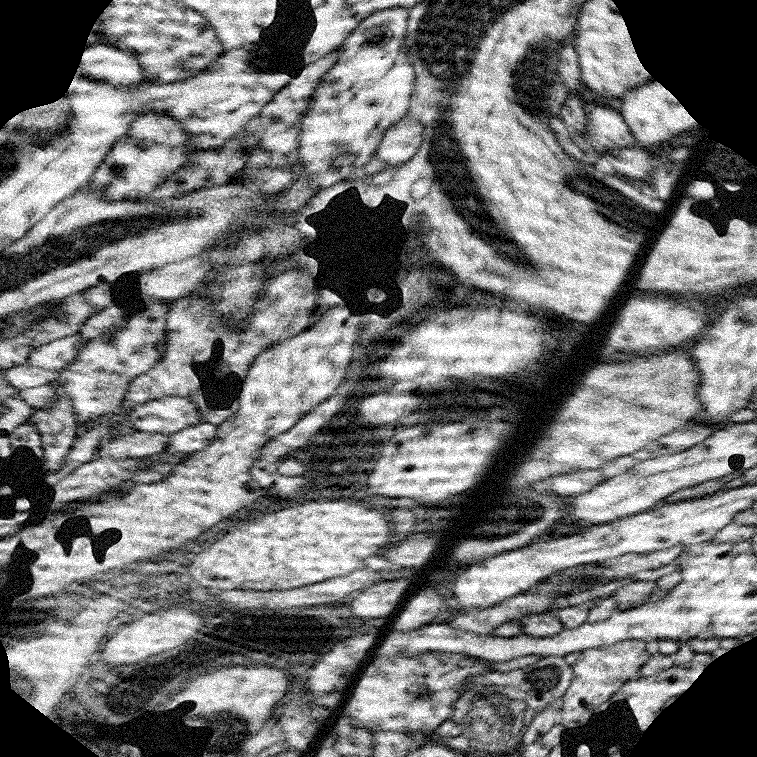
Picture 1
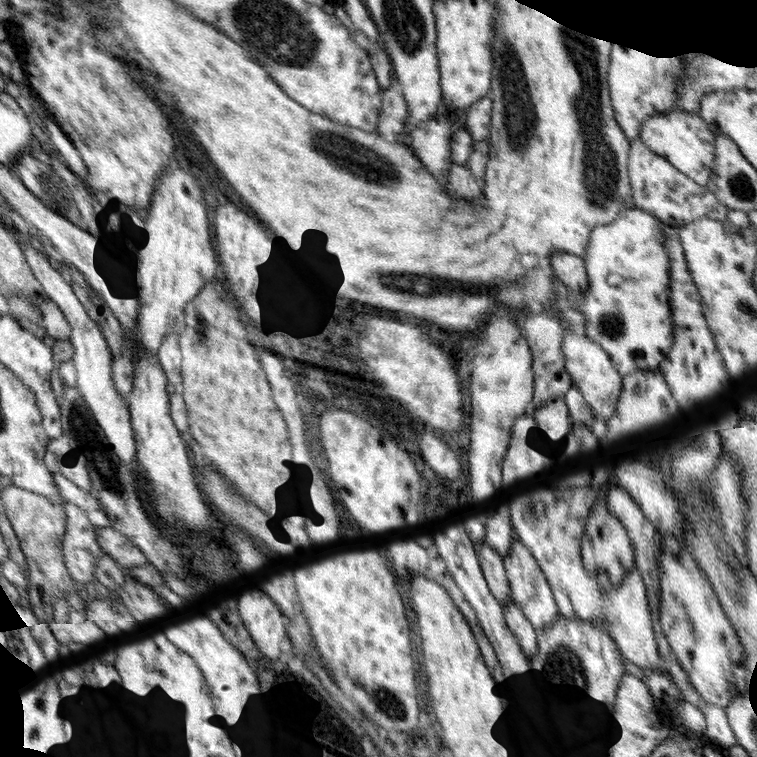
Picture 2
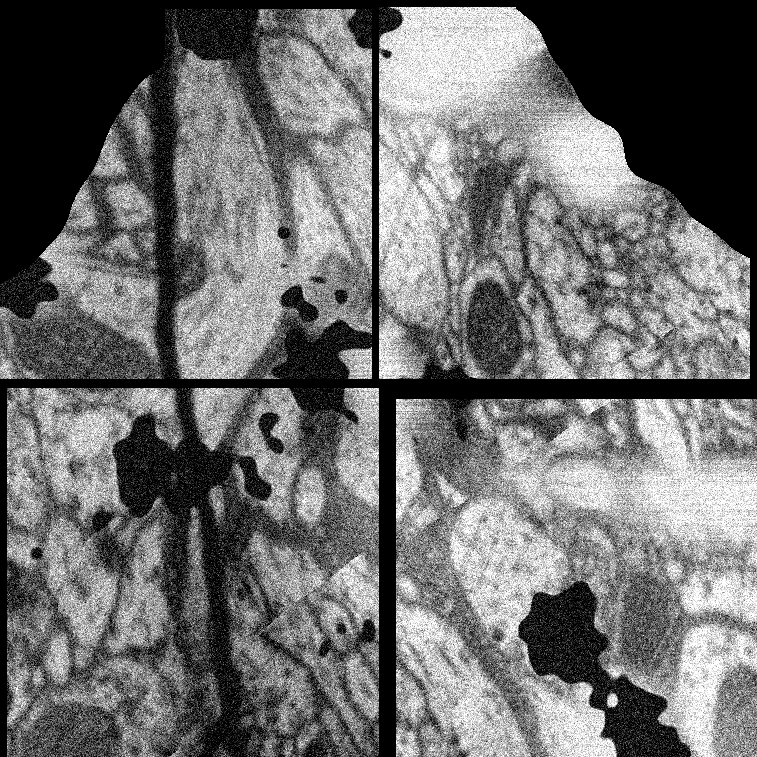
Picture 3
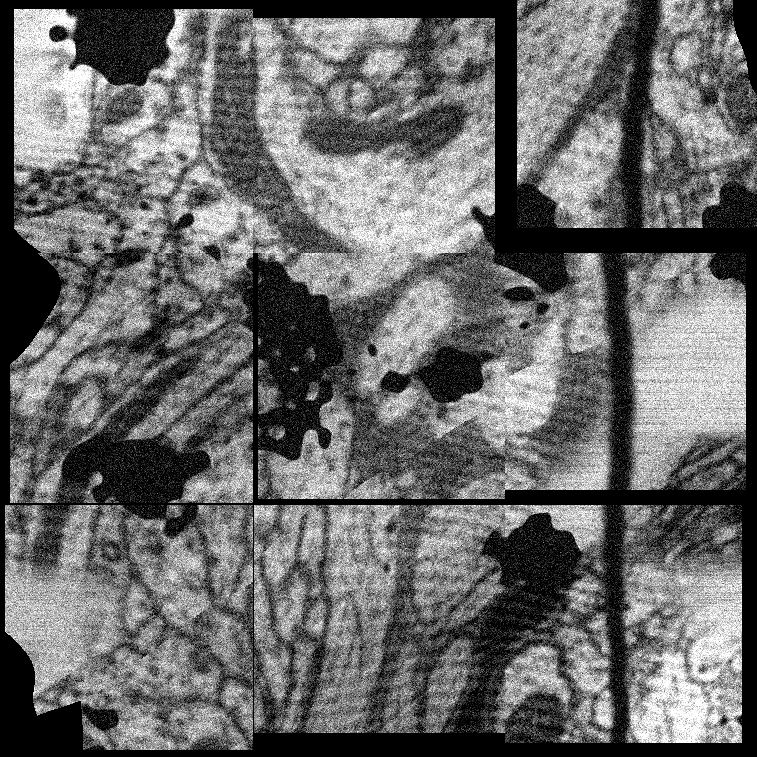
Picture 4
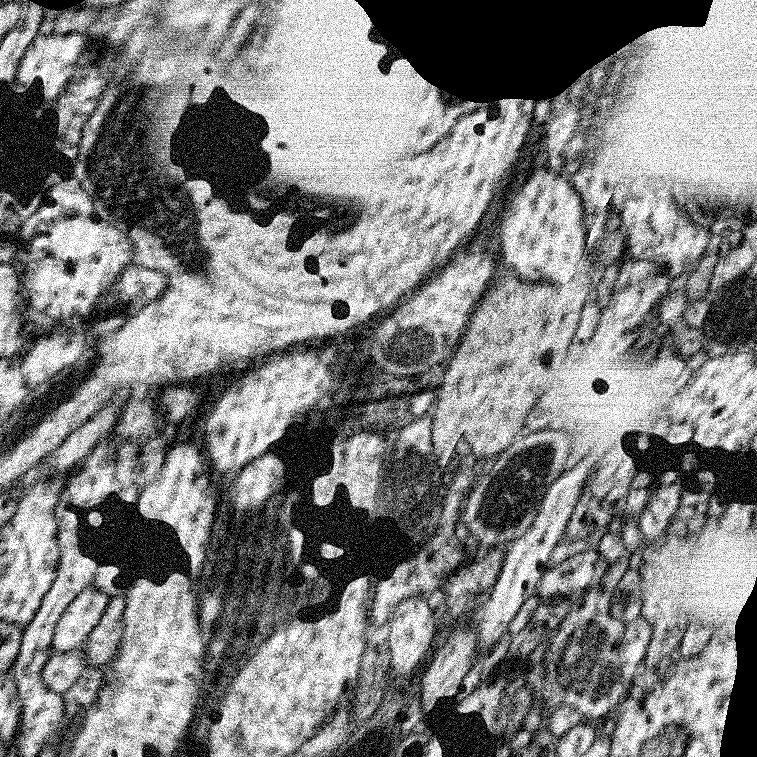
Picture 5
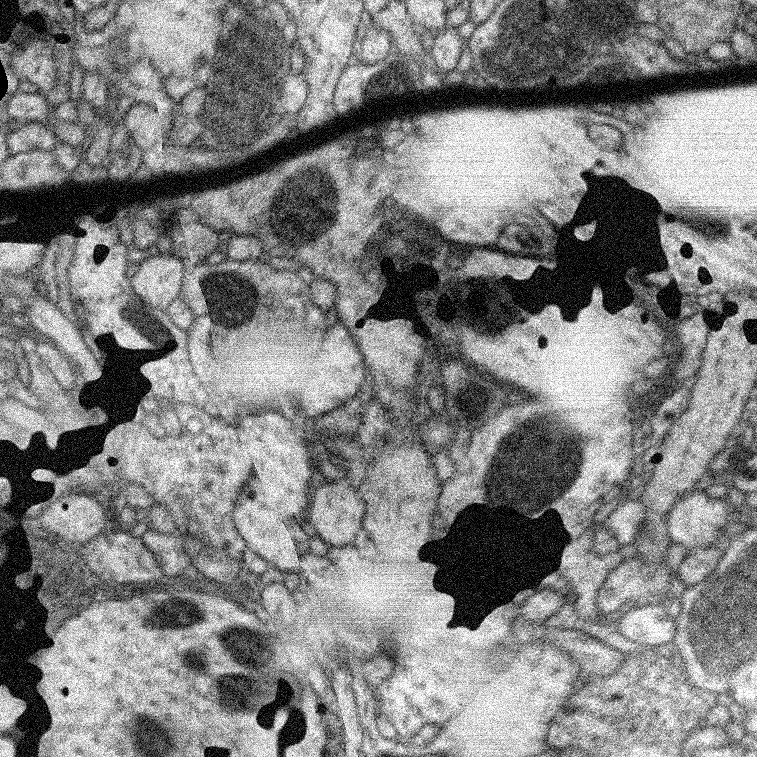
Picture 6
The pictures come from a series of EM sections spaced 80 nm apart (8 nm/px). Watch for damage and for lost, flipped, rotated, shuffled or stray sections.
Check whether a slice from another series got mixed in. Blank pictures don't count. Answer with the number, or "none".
6

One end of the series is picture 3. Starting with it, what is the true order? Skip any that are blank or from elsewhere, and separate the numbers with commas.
3, 5, 4, 1, 2

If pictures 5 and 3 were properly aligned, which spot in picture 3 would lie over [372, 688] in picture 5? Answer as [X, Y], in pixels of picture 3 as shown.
[596, 545]

